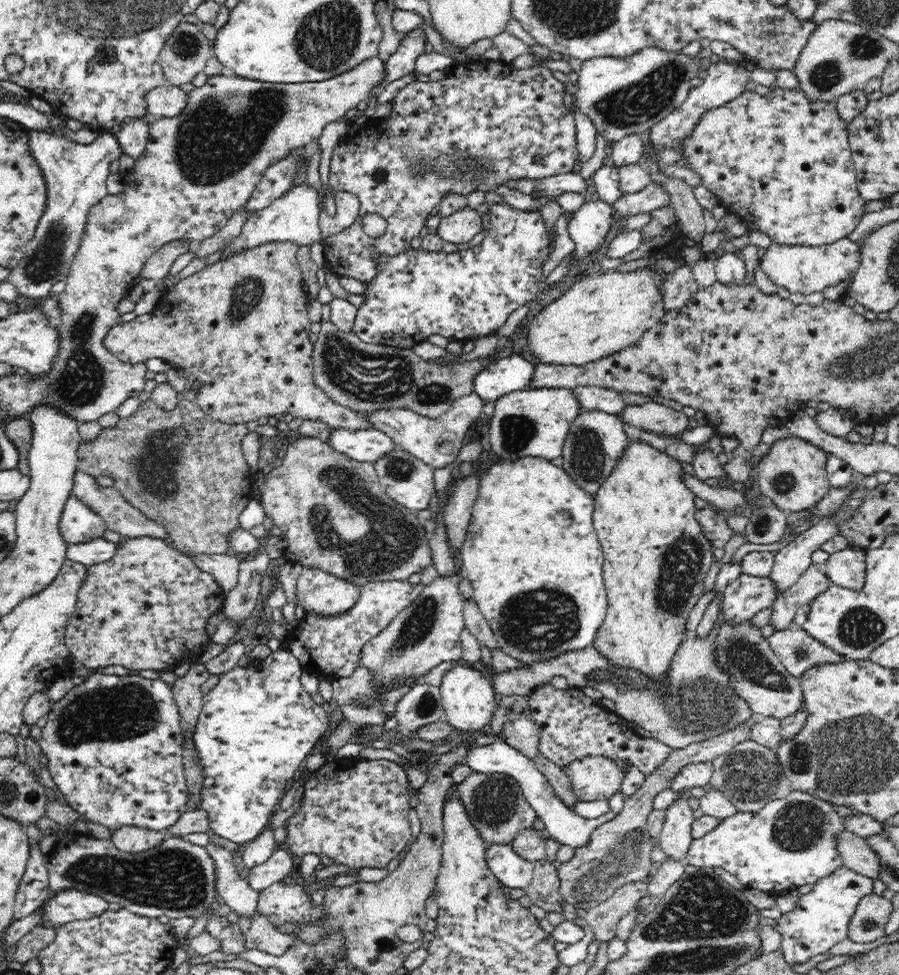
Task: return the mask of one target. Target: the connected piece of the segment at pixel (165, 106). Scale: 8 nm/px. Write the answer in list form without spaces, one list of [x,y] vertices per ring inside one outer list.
[[[164,84],[146,93],[148,116],[154,119],[182,114],[186,103],[188,103],[187,93],[176,85]]]

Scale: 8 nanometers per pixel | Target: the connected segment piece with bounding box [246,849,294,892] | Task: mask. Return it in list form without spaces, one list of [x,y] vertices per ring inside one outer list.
[[[278,849],[273,853],[266,862],[250,870],[246,878],[246,883],[258,892],[282,882],[294,871],[294,858],[290,851]]]

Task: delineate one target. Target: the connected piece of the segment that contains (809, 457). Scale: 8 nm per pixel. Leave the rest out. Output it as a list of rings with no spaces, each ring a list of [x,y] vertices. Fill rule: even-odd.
[[[793,435],[771,444],[767,454],[758,463],[758,484],[762,496],[780,510],[800,512],[818,504],[833,487],[825,469],[829,454]]]

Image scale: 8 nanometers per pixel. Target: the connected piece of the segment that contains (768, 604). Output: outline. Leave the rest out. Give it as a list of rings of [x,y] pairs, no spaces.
[[[742,573],[724,590],[724,622],[736,626],[751,620],[761,610],[772,608],[778,596],[774,581]]]

